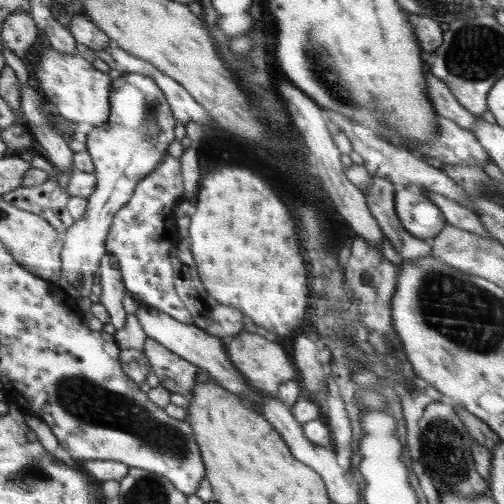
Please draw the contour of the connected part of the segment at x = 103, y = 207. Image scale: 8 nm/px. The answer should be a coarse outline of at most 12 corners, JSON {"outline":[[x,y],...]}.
{"outline":[[144,73],[112,83],[87,140],[98,190],[64,234],[60,285],[92,296],[115,218],[167,162],[178,120]]}

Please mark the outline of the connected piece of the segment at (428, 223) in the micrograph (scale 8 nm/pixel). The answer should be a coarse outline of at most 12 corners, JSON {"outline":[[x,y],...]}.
{"outline":[[410,185],[396,192],[406,232],[434,239],[446,226],[439,205]]}

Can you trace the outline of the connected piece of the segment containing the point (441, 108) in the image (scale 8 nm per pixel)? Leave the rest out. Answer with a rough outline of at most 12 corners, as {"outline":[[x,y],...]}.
{"outline":[[427,69],[427,93],[437,115],[470,131],[474,116]]}

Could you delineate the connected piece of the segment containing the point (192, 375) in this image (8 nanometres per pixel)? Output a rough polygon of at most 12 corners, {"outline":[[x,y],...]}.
{"outline":[[154,338],[145,353],[161,385],[189,398],[202,368]]}

